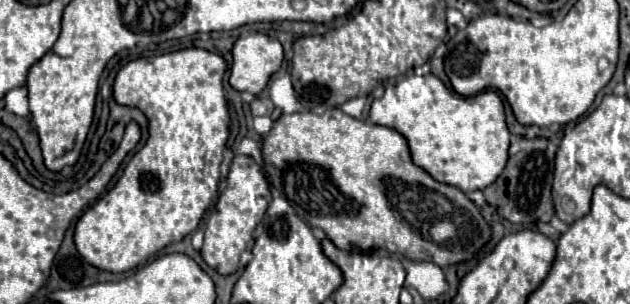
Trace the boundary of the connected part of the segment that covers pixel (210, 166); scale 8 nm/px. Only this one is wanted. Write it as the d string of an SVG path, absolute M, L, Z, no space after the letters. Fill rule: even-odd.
M183 50L137 58L127 62L115 78L113 96L119 104L137 106L149 118L149 138L145 146L125 166L117 184L99 198L75 224L75 246L93 266L109 272L127 272L151 260L161 248L191 234L217 194L223 148L229 140L229 106L223 90L227 64L223 56L203 50Z

